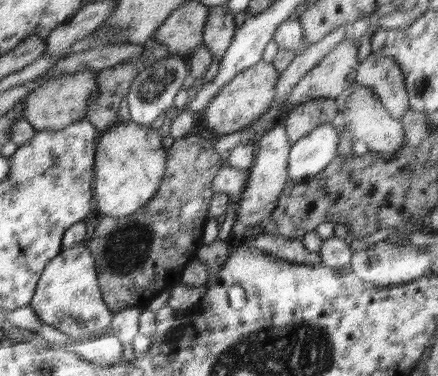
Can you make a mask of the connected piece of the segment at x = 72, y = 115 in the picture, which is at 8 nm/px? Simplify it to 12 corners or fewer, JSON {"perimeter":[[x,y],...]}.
{"perimeter":[[85,69],[43,81],[23,117],[38,131],[85,119],[97,73]]}

